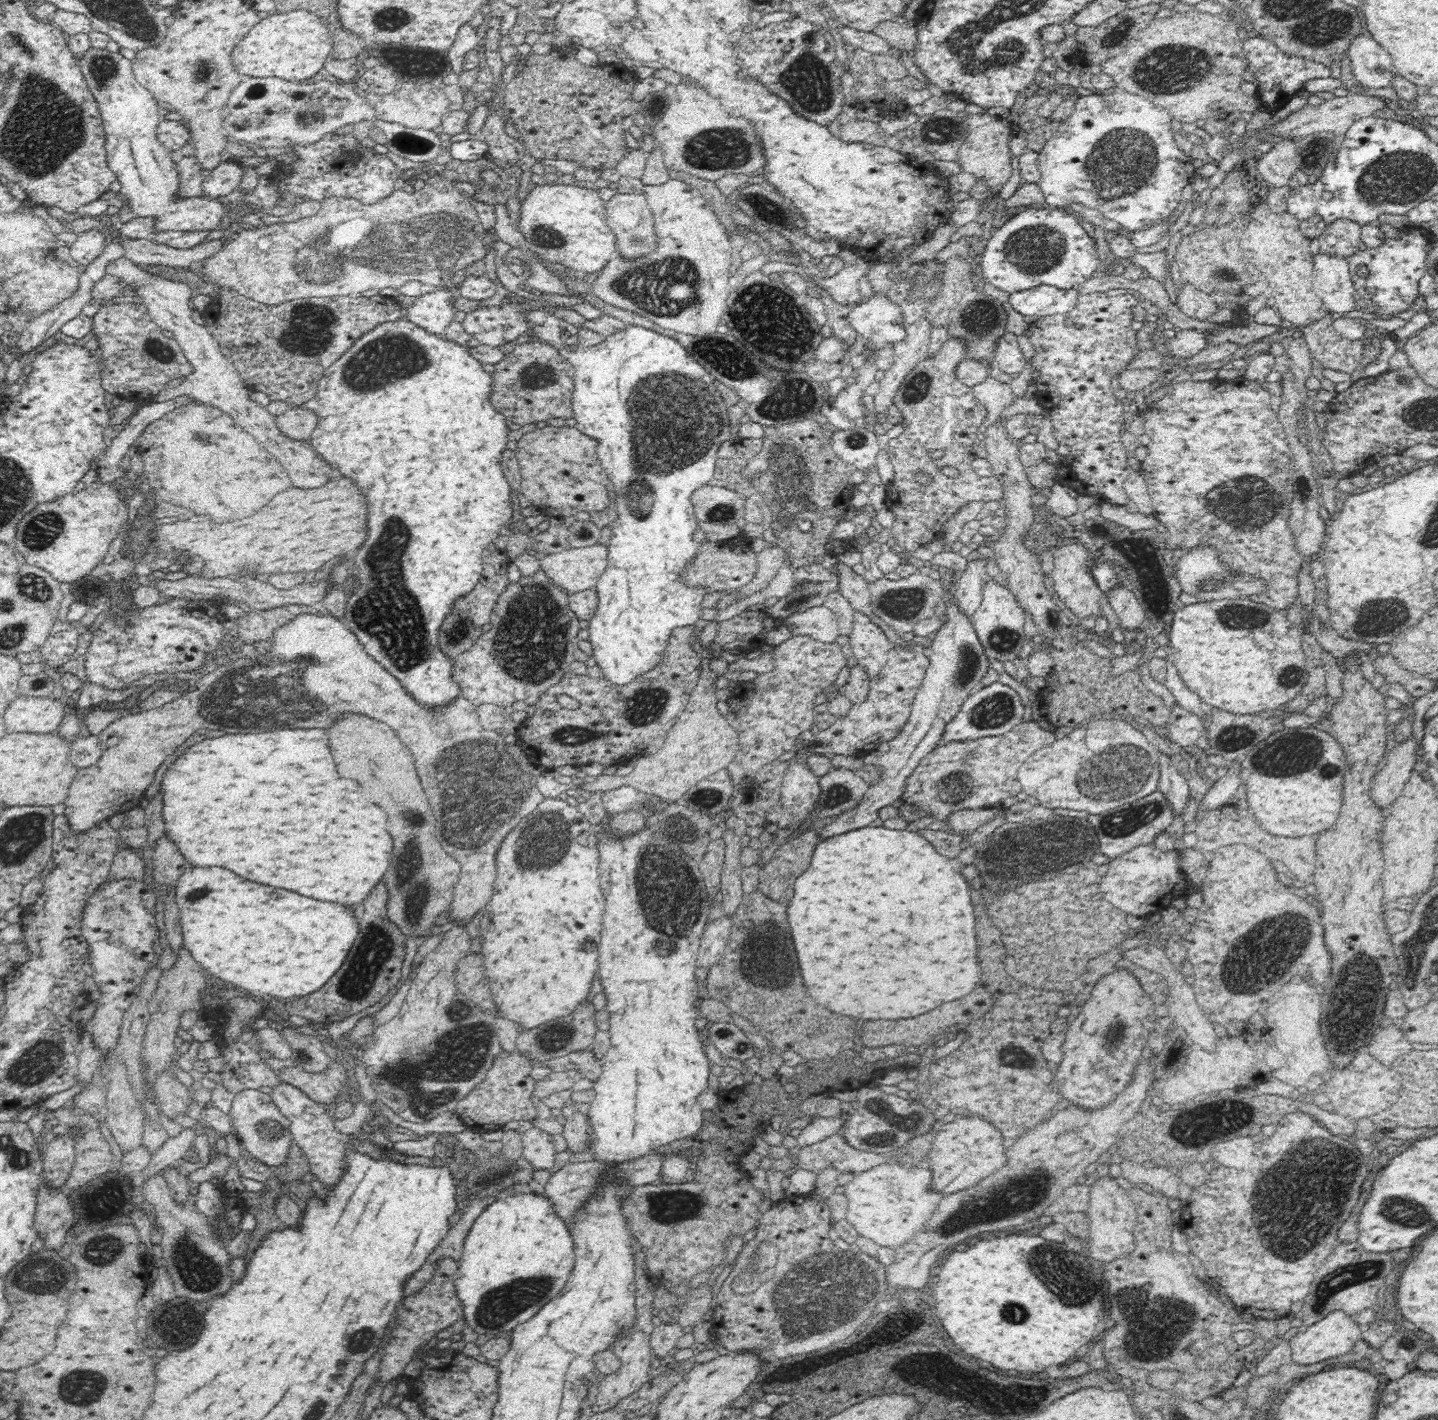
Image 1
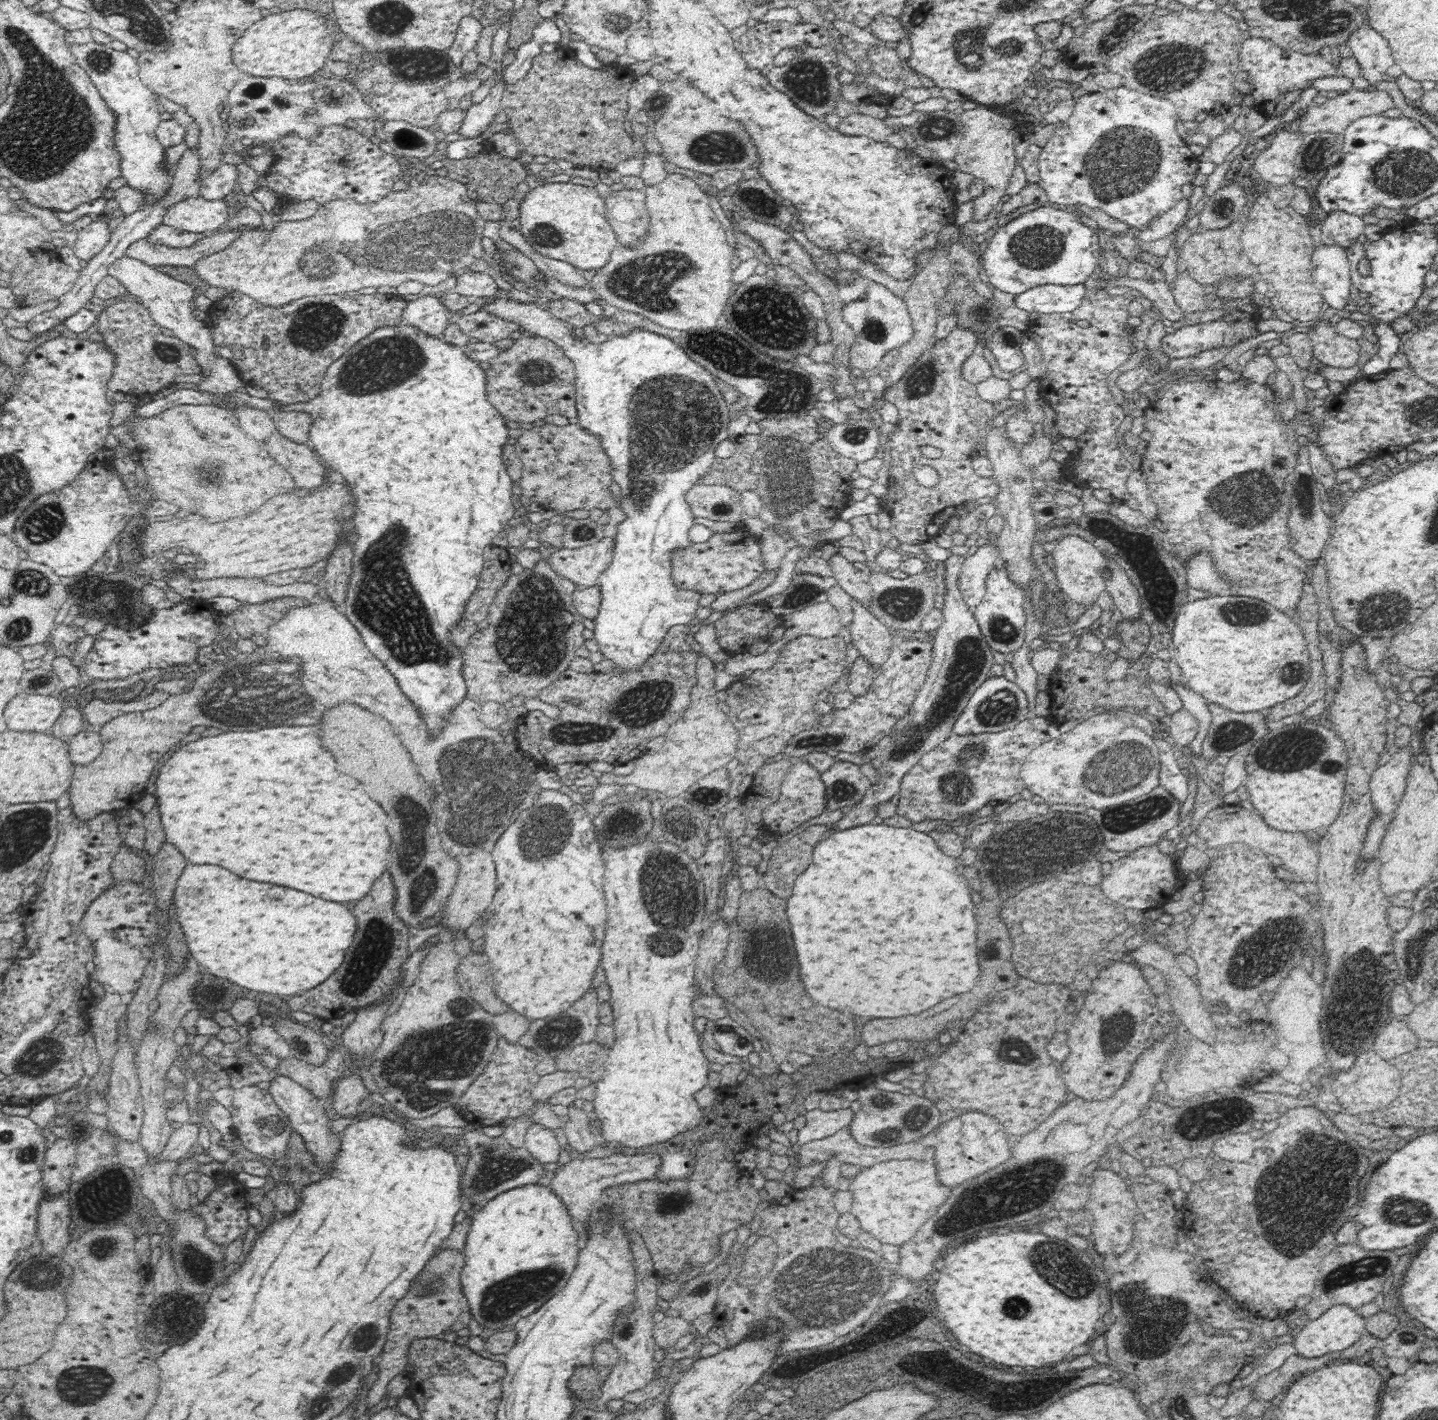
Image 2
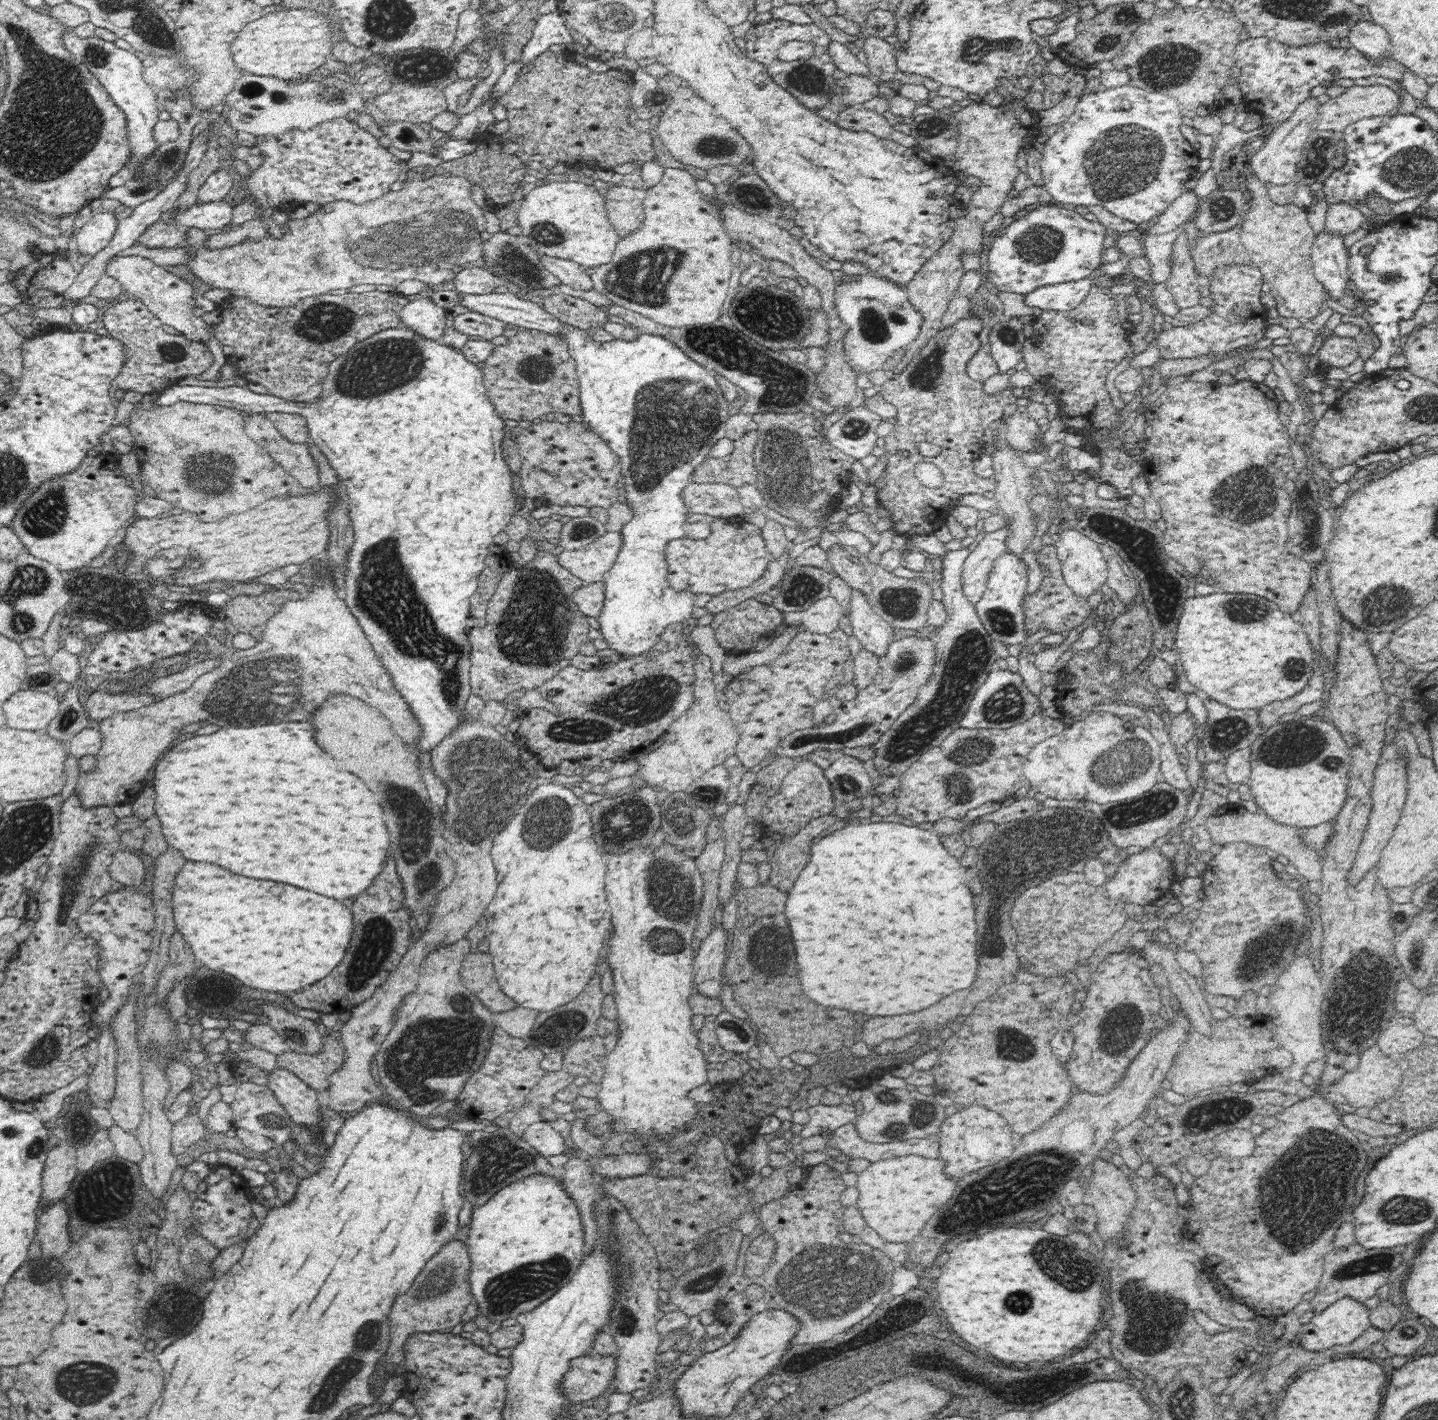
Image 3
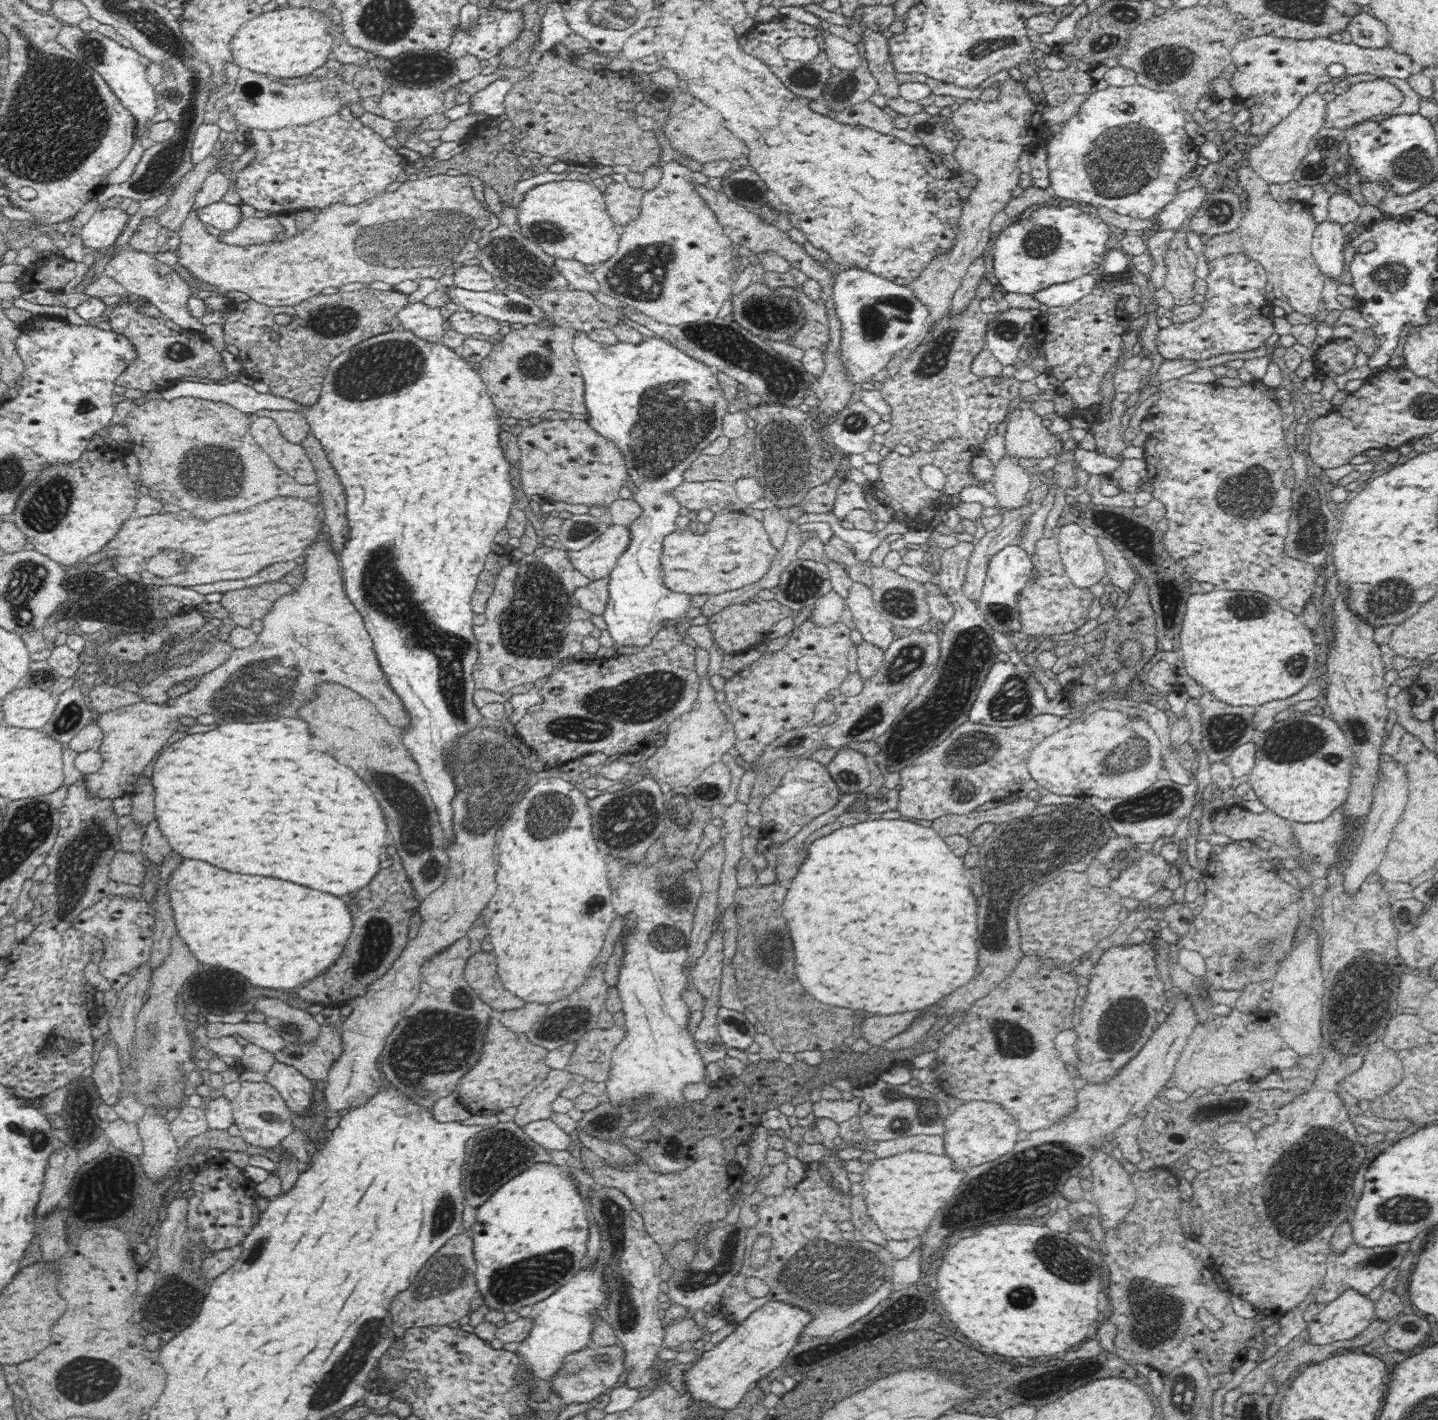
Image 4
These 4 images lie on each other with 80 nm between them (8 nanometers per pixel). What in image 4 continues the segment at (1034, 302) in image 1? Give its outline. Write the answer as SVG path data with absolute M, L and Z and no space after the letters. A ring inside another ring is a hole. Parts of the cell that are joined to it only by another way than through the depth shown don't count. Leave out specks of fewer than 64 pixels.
M1085 274L1076 280L1054 284L1044 290L1038 290L1033 295L1038 304L1044 304L1048 307L1066 307L1076 303L1086 294L1090 294L1095 287L1092 275Z

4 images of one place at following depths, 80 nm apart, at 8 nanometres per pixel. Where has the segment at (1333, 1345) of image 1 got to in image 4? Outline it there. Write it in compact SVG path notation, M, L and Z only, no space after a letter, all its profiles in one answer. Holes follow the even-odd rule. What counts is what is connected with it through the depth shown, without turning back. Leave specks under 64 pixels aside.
M1356 1289L1345 1290L1308 1323L1309 1344L1328 1345L1359 1336L1375 1320L1375 1303Z

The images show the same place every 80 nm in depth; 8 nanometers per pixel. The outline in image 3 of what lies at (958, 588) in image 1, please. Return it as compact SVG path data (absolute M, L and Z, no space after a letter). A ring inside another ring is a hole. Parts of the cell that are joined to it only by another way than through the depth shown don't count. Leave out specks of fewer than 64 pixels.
M1006 526L994 532L985 533L983 540L972 547L972 551L968 555L968 558L964 560L961 583L966 599L968 599L968 601L970 601L973 605L975 605L982 598L982 595L986 590L989 574L993 568L993 562L1000 555L1007 552L1004 544L1006 534L1008 534L1008 531L1006 531Z

